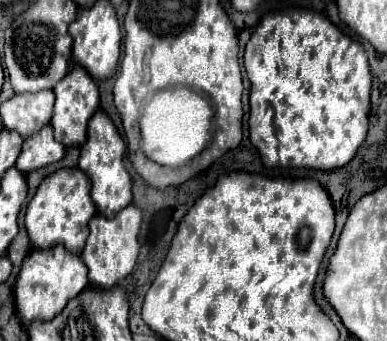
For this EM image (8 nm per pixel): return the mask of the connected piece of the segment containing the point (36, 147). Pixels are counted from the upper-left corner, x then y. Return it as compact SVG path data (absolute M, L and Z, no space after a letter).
M46 124L34 136L24 140L22 154L16 160L16 168L24 174L44 168L58 162L64 156L64 150L66 148L54 140L54 130L50 130L50 124Z

